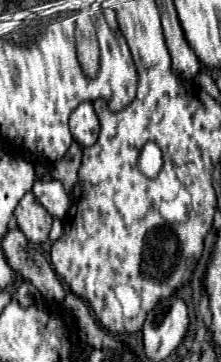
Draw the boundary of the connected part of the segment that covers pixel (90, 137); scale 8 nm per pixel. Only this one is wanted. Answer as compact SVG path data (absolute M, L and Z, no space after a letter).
M82 102L70 116L70 132L82 146L92 146L100 134L100 122L92 102Z

